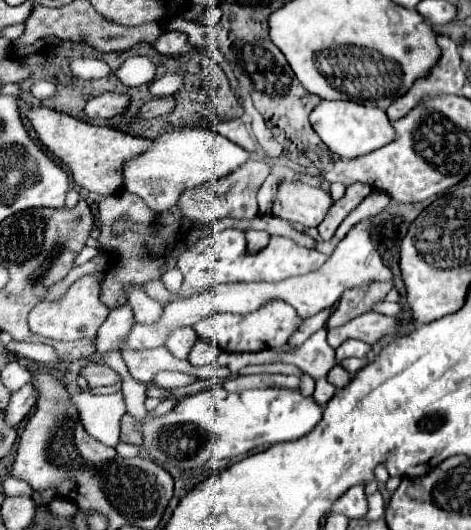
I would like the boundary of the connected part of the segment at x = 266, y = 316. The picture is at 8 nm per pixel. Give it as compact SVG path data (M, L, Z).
M270 301L262 309L248 313L248 315L234 315L234 313L212 313L204 317L200 323L194 325L194 331L198 337L214 343L222 351L264 351L264 349L276 349L286 345L290 335L302 325L304 319L296 315L294 307L288 307L288 303L282 301Z

